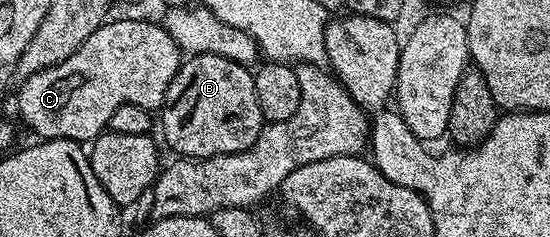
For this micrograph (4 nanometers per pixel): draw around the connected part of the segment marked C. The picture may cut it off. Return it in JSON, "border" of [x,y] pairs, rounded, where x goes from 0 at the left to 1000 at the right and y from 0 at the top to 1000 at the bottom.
{"border":[[[209,80],[173,122],[122,257],[78,291],[36,354],[31,468],[69,591],[167,595],[196,540],[202,477],[216,443],[236,435],[284,473],[300,430],[304,376],[333,262],[329,203],[291,93]]]}

